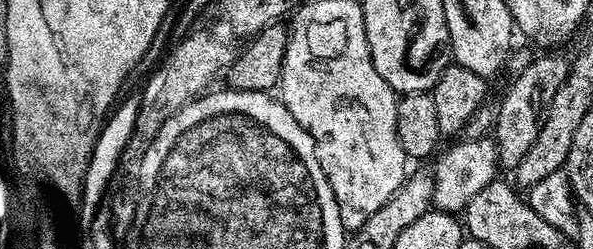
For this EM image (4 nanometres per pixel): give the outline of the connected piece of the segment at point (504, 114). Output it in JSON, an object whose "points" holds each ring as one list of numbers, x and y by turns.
{"points":[[547,51,544,57,535,57,519,74,515,77,515,82,507,89,507,94,503,97,503,102,497,105,497,114,495,117,495,128,493,136,495,146,499,152,499,164,504,170,514,171,525,159,525,155,541,127,545,123,545,115,553,103,553,98,561,88,561,83,565,83,567,73,571,70,572,62,562,57,562,52]]}

